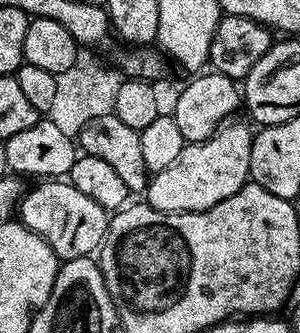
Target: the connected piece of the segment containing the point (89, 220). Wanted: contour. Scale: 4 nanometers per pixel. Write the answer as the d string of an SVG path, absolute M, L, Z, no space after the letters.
M45 178L26 191L19 205L20 223L26 224L39 238L51 246L58 261L74 260L80 256L92 257L100 249L109 225L110 213L99 202L87 198L75 186L61 178Z

